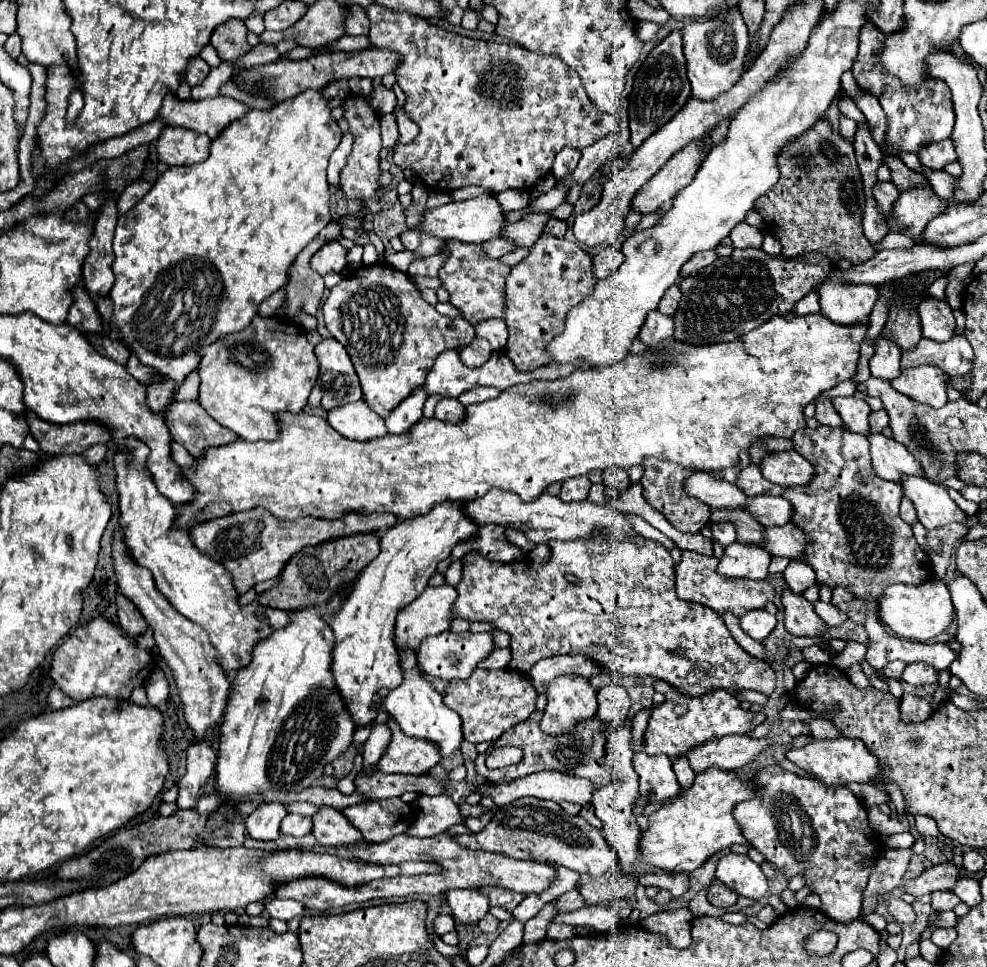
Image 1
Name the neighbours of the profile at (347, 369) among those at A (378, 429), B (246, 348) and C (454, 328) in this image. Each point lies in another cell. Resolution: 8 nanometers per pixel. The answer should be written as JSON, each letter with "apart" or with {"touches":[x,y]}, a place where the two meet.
{"A":{"touches":[344,405]},"B":{"touches":[318,365]},"C":{"touches":[352,364]}}

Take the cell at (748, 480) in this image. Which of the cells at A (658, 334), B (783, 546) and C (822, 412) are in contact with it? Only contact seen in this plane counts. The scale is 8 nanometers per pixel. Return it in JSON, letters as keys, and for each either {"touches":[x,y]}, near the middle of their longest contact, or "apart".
{"A":"apart","B":"apart","C":"apart"}

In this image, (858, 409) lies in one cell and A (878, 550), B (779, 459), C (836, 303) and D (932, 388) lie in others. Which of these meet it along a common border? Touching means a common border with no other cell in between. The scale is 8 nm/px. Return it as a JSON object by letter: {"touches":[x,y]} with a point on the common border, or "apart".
{"A":{"touches":[854,431]},"B":"apart","C":"apart","D":"apart"}

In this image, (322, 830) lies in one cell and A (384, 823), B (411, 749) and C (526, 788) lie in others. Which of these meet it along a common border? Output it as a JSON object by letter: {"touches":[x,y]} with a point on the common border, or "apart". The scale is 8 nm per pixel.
{"A":{"touches":[352,824]},"B":"apart","C":"apart"}

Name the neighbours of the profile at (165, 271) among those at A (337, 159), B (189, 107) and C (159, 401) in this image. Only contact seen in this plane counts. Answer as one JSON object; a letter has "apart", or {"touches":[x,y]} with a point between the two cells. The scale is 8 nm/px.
{"A":{"touches":[329,159]},"B":{"touches":[230,123]},"C":{"touches":[172,379]}}

